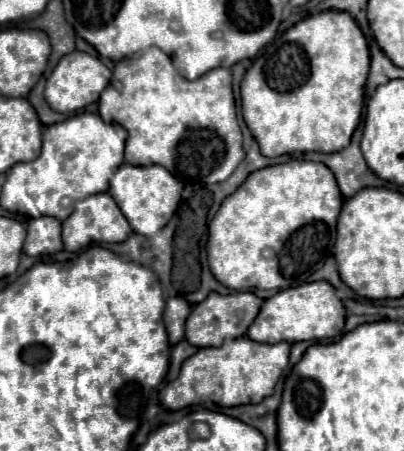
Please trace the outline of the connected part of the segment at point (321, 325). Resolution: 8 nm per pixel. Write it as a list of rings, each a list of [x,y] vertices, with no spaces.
[[[318,280],[302,286],[286,288],[264,300],[258,318],[248,328],[248,338],[256,342],[300,342],[300,340],[322,340],[336,338],[344,330],[346,308],[342,300],[336,296],[336,290],[330,282]]]

